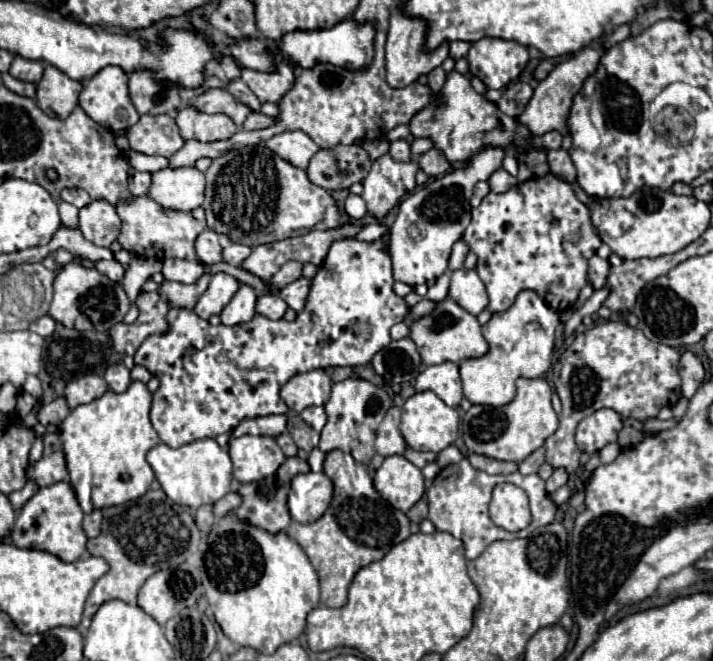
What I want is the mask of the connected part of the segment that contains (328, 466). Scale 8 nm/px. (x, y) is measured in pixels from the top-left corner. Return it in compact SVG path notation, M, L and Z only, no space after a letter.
M342 450L328 452L324 460L324 474L334 484L334 494L328 510L312 524L292 522L288 536L302 546L314 570L318 572L322 602L326 606L338 608L346 604L348 586L354 574L362 566L382 558L390 546L396 546L410 536L410 520L404 512L392 508L386 500L380 498L380 494L374 490L372 476L368 474L366 466L354 462L350 454Z

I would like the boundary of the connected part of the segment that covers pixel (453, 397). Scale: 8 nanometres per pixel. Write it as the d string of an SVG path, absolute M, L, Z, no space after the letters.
M442 362L436 366L428 366L416 378L416 392L432 390L436 392L448 406L458 406L462 400L462 382L458 374L458 364Z

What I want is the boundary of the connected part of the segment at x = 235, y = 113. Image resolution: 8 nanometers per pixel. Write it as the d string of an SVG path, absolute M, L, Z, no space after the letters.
M210 88L210 90L202 92L196 98L194 106L198 106L200 110L206 110L208 114L222 112L222 114L230 116L238 128L242 126L242 122L246 120L246 116L252 112L252 108L248 104L240 102L236 96L232 96L224 88Z

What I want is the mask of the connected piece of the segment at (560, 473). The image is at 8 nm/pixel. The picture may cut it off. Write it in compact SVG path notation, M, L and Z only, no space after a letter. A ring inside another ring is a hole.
M556 468L554 474L546 480L546 490L548 490L548 492L554 492L556 488L564 486L564 484L568 482L568 478L570 478L570 476L568 476L568 472L566 472L564 468Z

